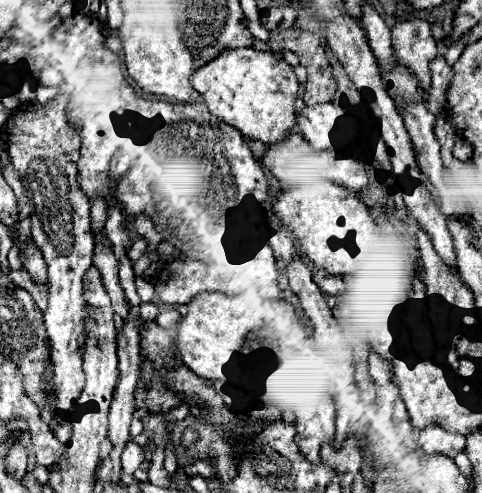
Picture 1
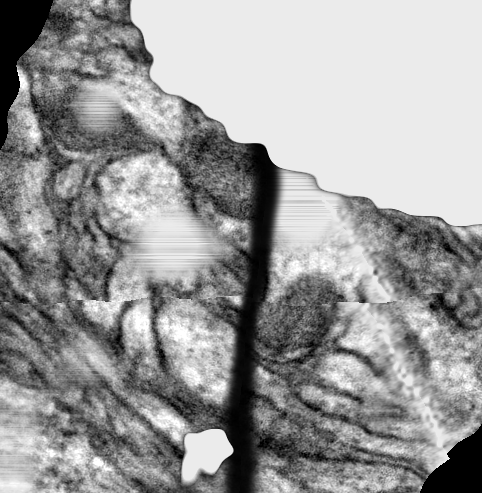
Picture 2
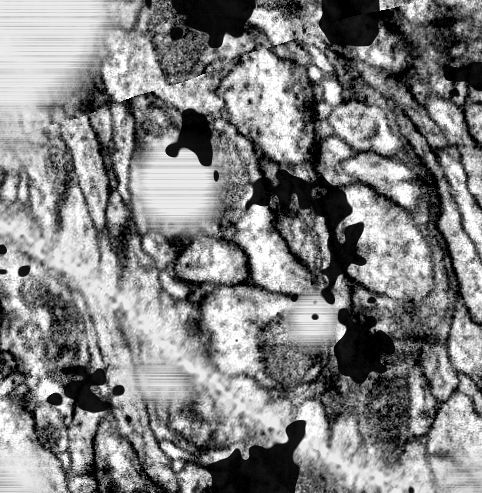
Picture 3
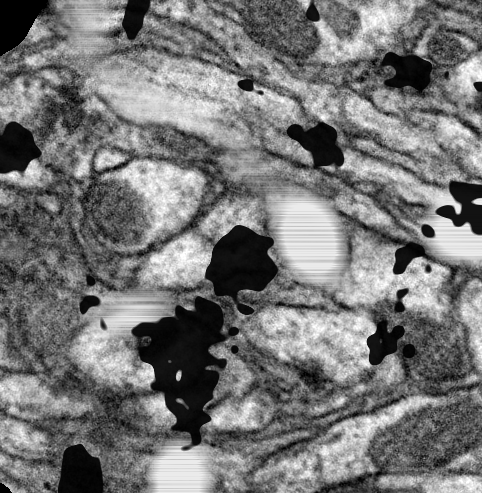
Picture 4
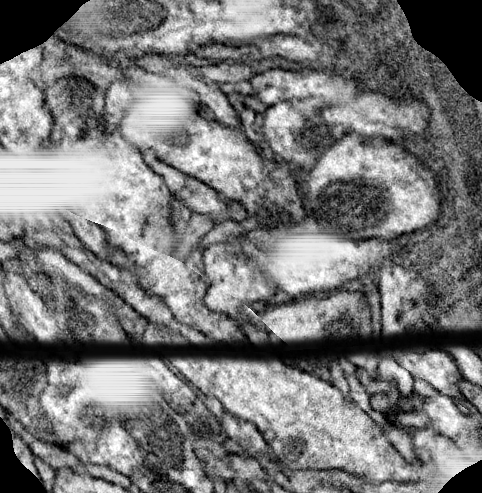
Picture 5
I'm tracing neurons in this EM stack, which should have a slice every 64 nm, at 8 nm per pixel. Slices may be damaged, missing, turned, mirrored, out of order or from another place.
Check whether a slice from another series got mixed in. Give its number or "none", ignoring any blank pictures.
none

